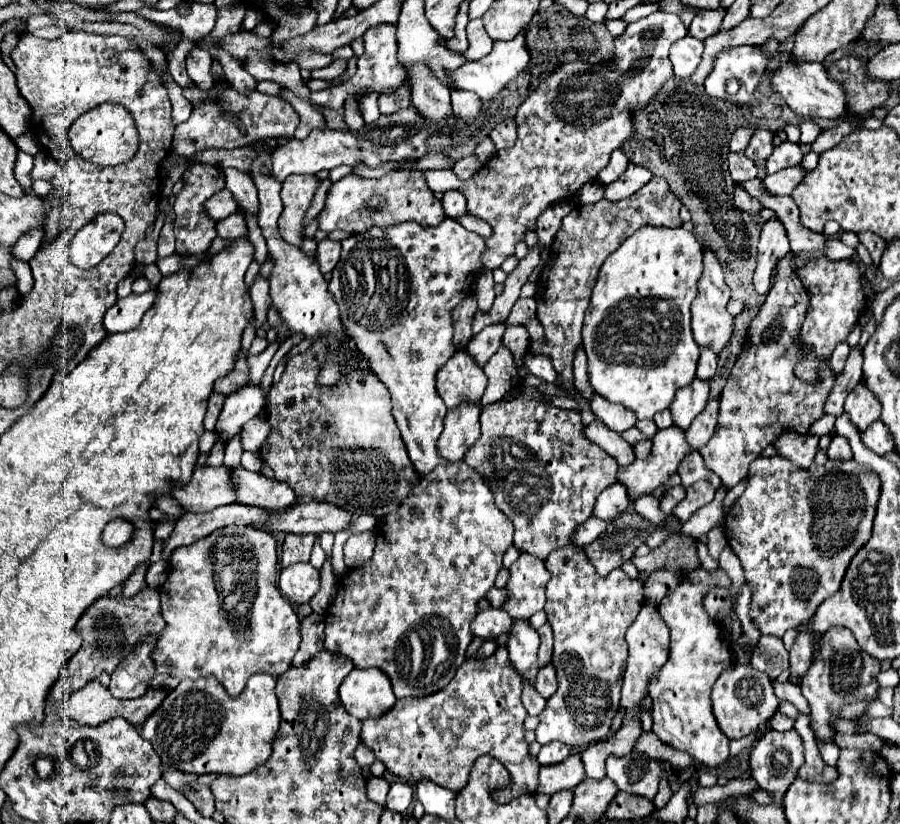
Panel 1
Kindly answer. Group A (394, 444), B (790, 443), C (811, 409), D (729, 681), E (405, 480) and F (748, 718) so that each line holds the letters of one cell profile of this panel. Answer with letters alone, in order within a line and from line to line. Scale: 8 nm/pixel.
A E
B
C
D F

